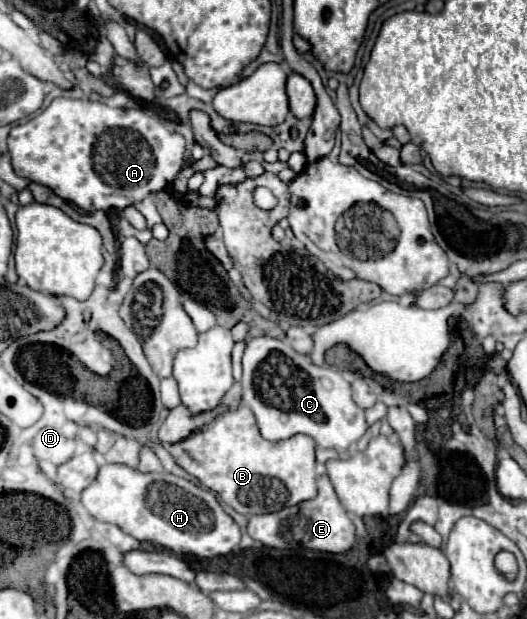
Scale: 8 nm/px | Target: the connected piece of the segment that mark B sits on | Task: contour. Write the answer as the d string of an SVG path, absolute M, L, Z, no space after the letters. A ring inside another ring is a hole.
M239 406L231 412L225 412L217 420L213 420L203 432L195 434L193 438L187 438L179 444L167 446L169 454L175 458L175 462L191 476L199 480L199 484L207 490L213 490L221 502L231 506L239 514L267 514L277 512L285 506L295 506L299 502L311 500L317 494L317 474L315 474L315 442L313 438L305 434L297 434L289 440L281 442L269 442L265 440L255 424L255 416L249 408Z

